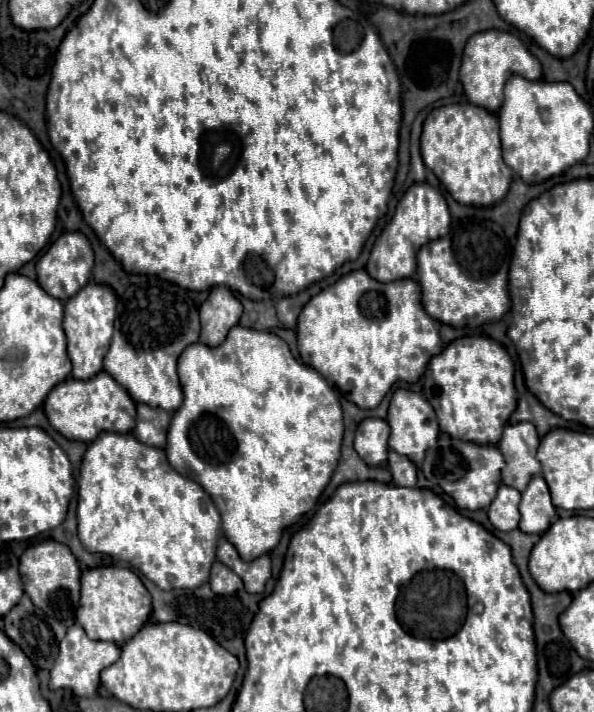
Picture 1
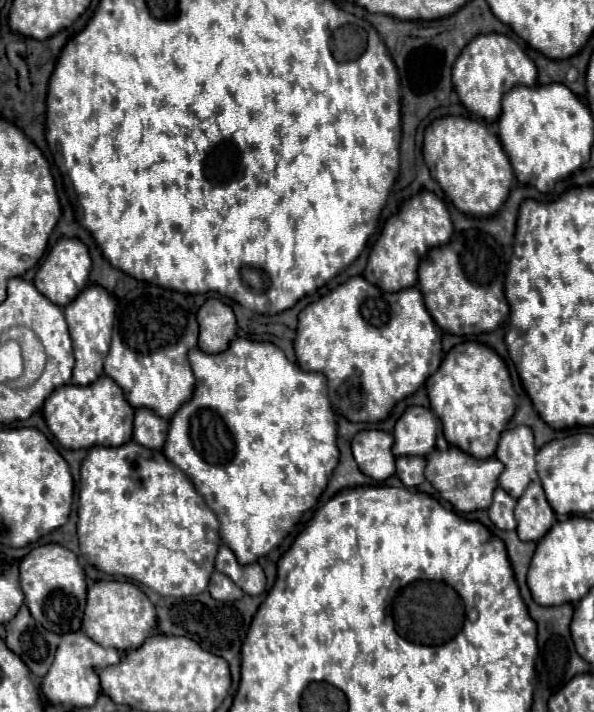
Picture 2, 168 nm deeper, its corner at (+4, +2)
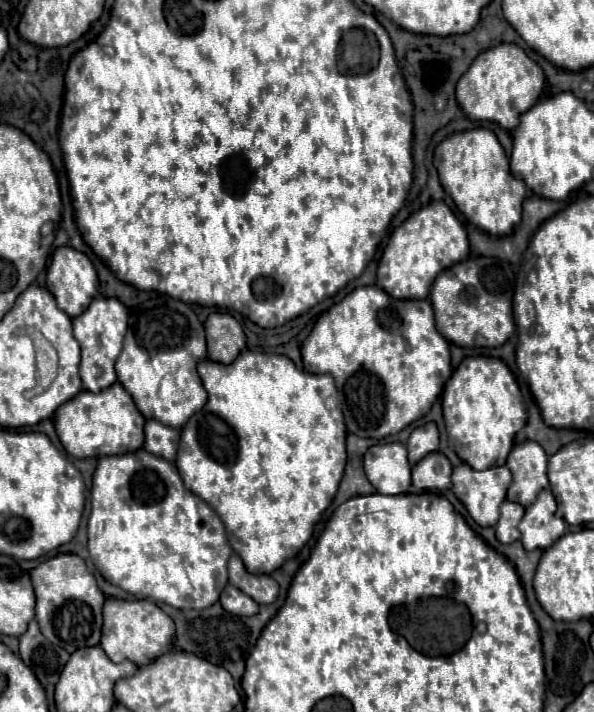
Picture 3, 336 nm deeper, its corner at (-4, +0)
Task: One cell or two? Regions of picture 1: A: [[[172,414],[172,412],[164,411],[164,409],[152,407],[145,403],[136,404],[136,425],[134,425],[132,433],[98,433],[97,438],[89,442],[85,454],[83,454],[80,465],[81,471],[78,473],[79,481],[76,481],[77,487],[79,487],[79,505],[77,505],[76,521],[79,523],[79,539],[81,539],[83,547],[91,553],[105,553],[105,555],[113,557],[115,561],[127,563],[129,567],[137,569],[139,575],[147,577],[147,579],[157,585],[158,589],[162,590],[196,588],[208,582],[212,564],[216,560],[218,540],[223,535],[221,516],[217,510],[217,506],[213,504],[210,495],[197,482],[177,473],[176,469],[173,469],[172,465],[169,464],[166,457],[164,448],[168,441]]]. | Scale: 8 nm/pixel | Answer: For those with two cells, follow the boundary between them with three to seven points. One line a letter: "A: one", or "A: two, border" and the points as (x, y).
A: two, border (131, 434), (147, 444), (163, 448)

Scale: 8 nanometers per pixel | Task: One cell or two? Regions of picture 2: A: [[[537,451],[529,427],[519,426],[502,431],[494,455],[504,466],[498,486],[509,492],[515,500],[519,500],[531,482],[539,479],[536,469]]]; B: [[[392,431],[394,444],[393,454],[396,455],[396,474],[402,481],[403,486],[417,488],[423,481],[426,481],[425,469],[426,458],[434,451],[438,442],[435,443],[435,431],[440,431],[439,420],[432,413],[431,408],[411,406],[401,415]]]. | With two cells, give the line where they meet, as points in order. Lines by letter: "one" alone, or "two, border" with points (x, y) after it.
A: one
B: two, border (396, 457), (405, 454), (423, 456), (425, 458)

